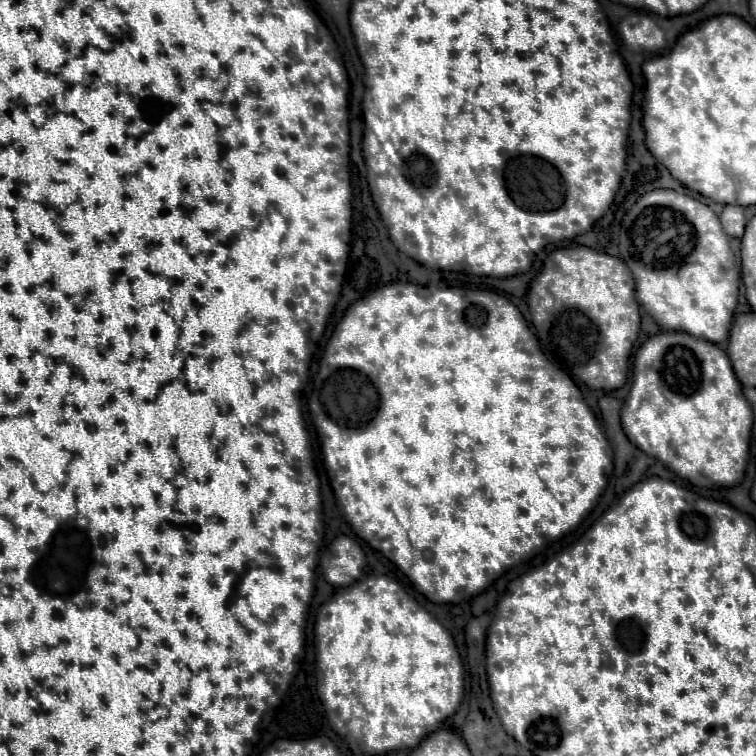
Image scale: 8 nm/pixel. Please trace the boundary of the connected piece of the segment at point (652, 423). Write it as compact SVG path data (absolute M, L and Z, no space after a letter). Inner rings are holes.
M675 331L649 337L635 353L633 385L621 409L621 423L631 443L697 487L733 487L745 475L753 411L731 369L727 353L711 345L711 341Z

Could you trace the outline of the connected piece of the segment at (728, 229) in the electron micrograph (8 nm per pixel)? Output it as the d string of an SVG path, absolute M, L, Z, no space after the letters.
M725 205L725 209L719 215L719 219L721 219L721 225L723 225L723 229L725 229L725 233L729 237L737 237L737 239L743 237L743 231L745 231L743 207L739 207L739 205Z

